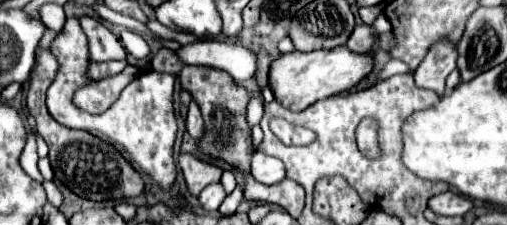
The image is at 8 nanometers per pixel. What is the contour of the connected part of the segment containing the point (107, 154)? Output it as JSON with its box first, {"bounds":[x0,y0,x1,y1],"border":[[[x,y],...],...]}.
{"bounds":[27,49,145,201],"border":[[[37,49],[37,65],[31,75],[31,85],[27,93],[27,107],[37,121],[37,131],[49,145],[49,159],[55,179],[59,179],[75,195],[91,201],[121,201],[129,197],[139,197],[145,189],[141,175],[109,143],[93,137],[91,133],[67,129],[49,115],[45,105],[45,91],[53,83],[57,69],[59,61],[53,57],[53,53]]]}

